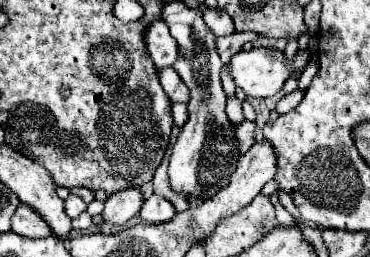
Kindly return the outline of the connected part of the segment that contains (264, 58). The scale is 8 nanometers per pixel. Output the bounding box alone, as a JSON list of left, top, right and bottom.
[228,48,308,98]

